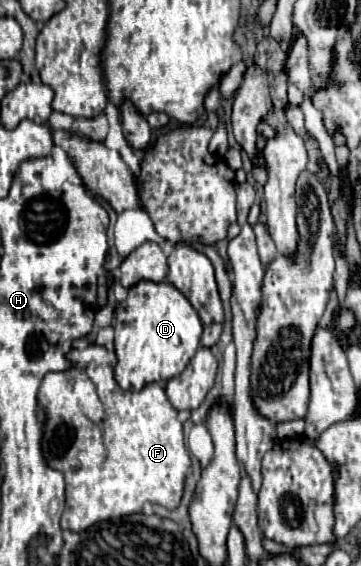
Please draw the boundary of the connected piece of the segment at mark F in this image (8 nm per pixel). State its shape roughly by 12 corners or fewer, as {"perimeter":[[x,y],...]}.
{"perimeter":[[90,344],[40,386],[62,528],[178,508],[190,454],[158,382]]}

